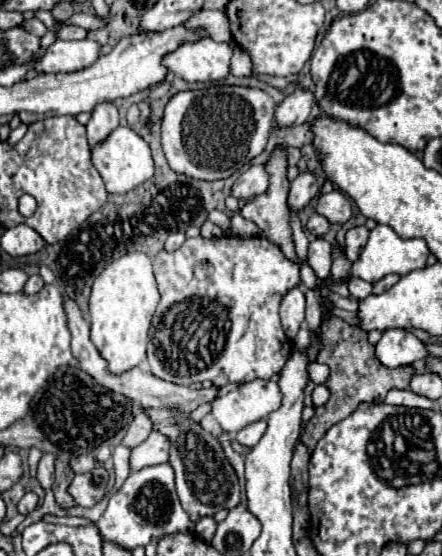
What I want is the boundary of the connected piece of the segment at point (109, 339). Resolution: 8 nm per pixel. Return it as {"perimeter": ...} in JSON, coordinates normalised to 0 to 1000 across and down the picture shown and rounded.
{"perimeter":[[[296,453],[251,471],[210,507],[201,536],[206,612],[256,676],[292,669],[328,644],[333,597],[360,543],[360,522],[346,496],[342,464],[324,453]]]}

